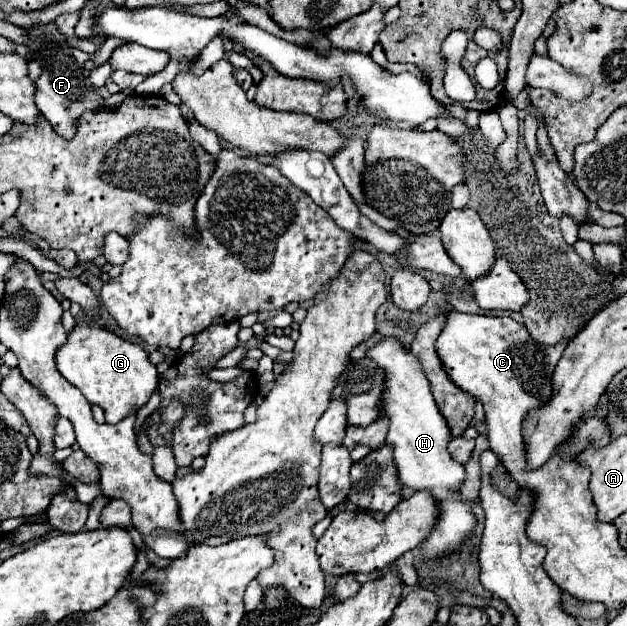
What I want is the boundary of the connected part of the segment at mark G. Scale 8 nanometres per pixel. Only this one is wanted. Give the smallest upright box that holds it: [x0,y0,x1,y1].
[55,322,159,424]

